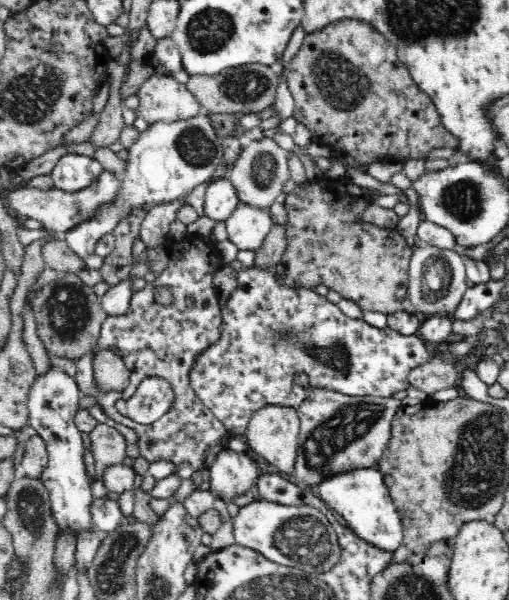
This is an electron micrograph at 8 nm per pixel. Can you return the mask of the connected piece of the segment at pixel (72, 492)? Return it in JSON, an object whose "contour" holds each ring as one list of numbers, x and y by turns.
{"contour":[[52,367,45,372,39,370,27,399,28,425,36,432,38,438,44,440,48,453,48,463,39,481,49,492,52,513,58,522,58,531,70,528,76,537,82,528,94,530,89,518,89,505,94,501,91,493,92,481,88,481,84,466,85,449,82,433,78,432,74,424,78,399,81,397,75,379,66,371]]}

